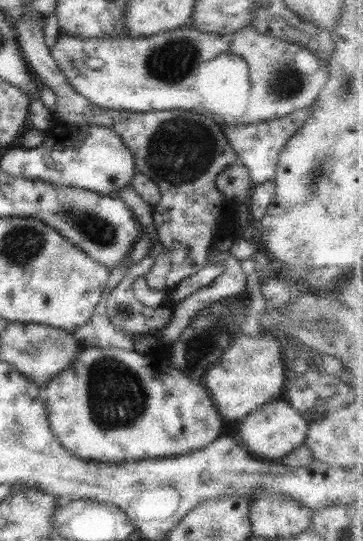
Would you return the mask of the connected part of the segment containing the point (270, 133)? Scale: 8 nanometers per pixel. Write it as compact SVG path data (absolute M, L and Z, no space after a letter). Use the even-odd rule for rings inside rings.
M312 107L300 109L279 119L262 121L259 123L250 123L247 125L227 125L219 122L222 132L236 151L237 160L246 166L254 185L262 184L266 181L273 181L276 176L276 167L278 166L278 157L284 145L296 134L299 128L305 125L305 120L313 112Z

